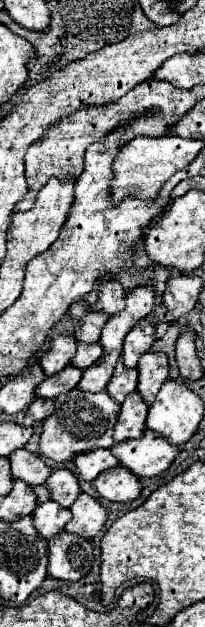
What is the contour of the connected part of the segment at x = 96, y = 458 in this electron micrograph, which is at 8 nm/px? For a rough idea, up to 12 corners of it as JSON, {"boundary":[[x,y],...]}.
{"boundary":[[111,450],[79,454],[79,474],[93,482],[103,470],[119,466]]}

